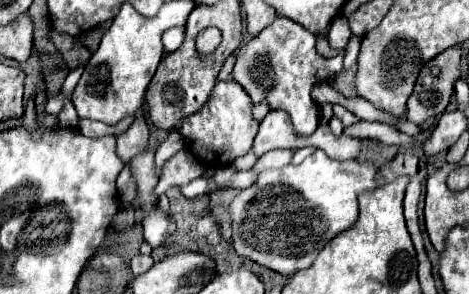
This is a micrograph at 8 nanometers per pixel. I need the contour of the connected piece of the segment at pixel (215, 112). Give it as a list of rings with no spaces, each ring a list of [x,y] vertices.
[[[217,81],[207,105],[199,113],[185,117],[183,125],[179,127],[179,133],[185,137],[187,147],[203,163],[213,163],[215,167],[229,165],[251,149],[253,137],[257,135],[259,121],[253,119],[251,109],[253,109],[253,101],[247,97],[241,85],[237,85],[235,81]]]

